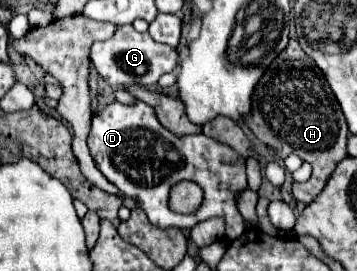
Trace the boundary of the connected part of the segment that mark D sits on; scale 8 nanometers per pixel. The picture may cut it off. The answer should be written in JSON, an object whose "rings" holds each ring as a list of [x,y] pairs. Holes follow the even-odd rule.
{"rings":[[[136,101],[132,107],[112,103],[94,115],[88,147],[100,173],[126,197],[132,197],[136,205],[146,211],[152,225],[160,229],[180,227],[186,231],[196,223],[218,215],[226,219],[226,239],[234,241],[244,233],[244,219],[238,213],[234,199],[238,191],[246,189],[246,165],[244,159],[234,151],[228,151],[222,143],[216,143],[216,139],[204,135],[186,135],[178,139],[160,125],[152,107]],[[180,181],[194,181],[204,191],[204,203],[194,213],[176,213],[168,207],[170,187]]]}

